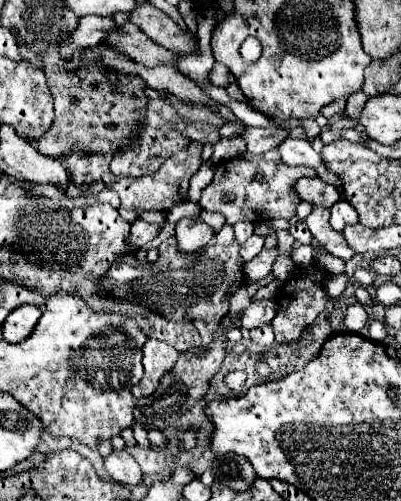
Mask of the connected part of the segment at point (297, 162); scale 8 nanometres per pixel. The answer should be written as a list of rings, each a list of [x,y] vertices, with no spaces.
[[[287,138],[281,146],[279,146],[281,158],[285,164],[289,166],[311,166],[317,170],[317,176],[335,184],[339,188],[339,192],[343,192],[341,182],[337,180],[337,176],[333,172],[327,172],[325,164],[321,162],[319,154],[311,148],[309,140],[299,140],[299,138]]]

